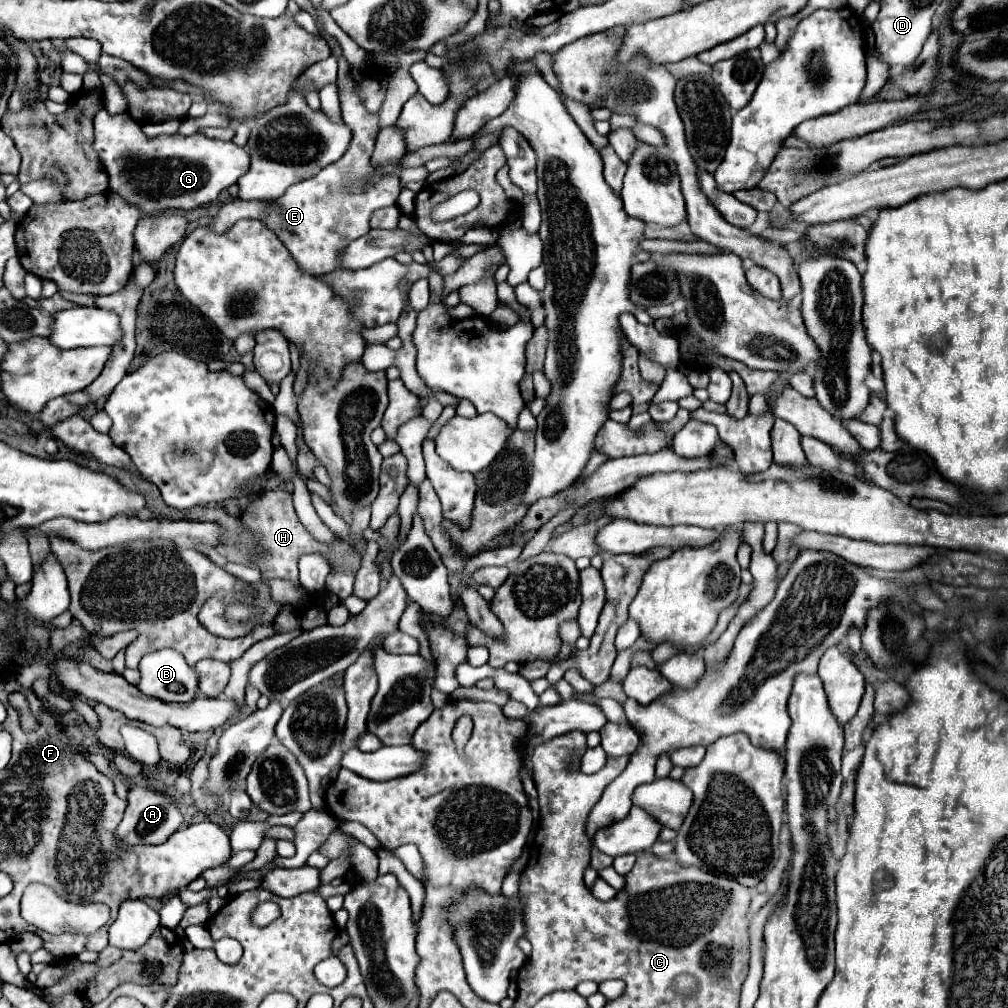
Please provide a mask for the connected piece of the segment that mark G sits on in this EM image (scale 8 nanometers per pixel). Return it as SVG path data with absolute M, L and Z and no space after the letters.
M103 107L97 111L93 123L93 149L109 173L109 189L119 193L131 205L137 205L147 215L165 209L195 209L211 203L223 189L237 183L251 165L245 147L239 147L233 141L209 139L203 133L189 137L159 135L147 139L141 125L127 113L109 115Z

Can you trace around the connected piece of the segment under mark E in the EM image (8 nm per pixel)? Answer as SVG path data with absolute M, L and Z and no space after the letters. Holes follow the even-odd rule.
M339 57L339 101L343 121L351 127L353 139L347 153L319 171L315 177L291 185L283 197L279 197L269 213L261 219L267 229L275 231L295 261L313 275L325 275L341 267L341 249L353 239L369 233L369 217L375 209L389 207L397 201L401 191L397 173L381 175L371 169L371 155L379 133L379 115L369 113L363 105L359 85L351 77L351 65L345 57ZM359 179L371 179L373 183L359 185Z

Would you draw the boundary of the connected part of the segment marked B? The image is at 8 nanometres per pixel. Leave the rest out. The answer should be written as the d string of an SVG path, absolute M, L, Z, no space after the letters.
M161 649L145 655L139 663L139 671L141 681L137 689L165 703L191 701L199 689L197 671L173 649Z

